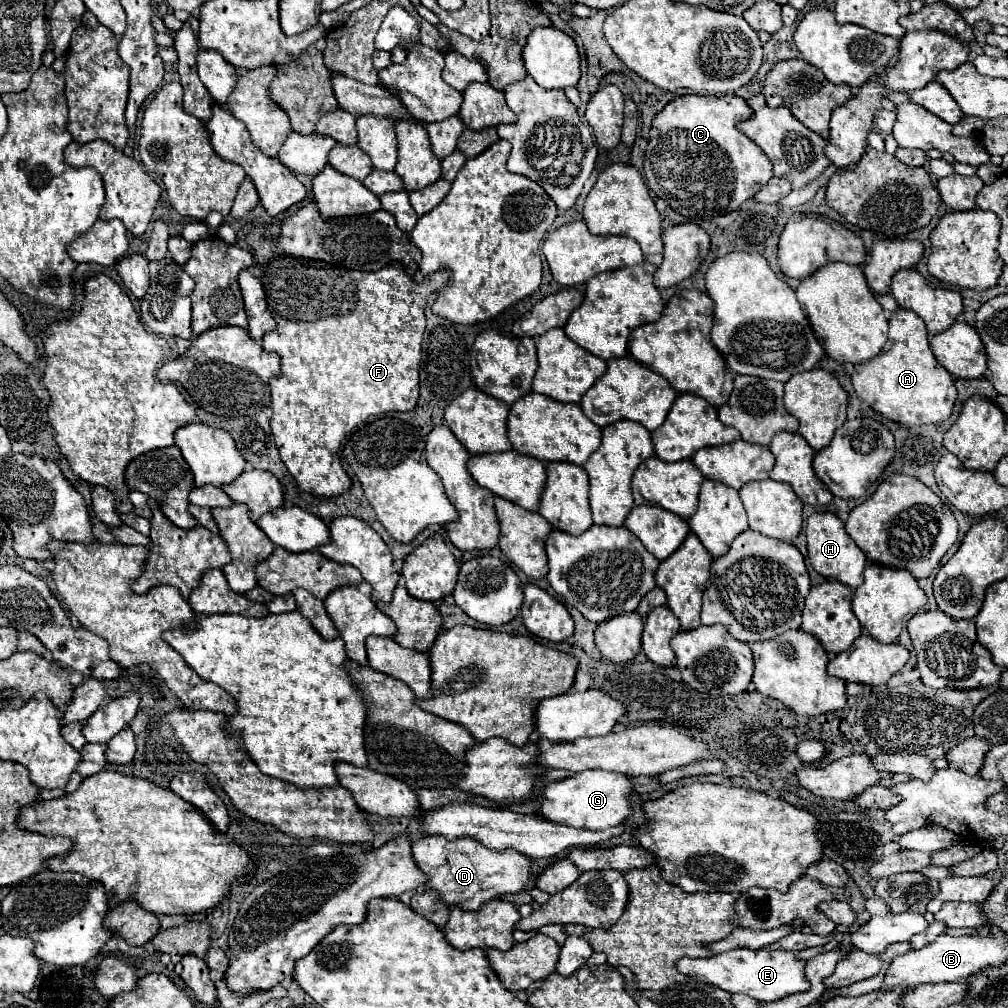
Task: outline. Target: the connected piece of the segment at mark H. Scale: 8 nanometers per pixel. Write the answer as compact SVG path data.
M826 511L810 515L806 521L806 535L808 535L808 557L816 573L828 579L836 579L852 589L860 587L860 583L864 581L862 571L866 567L866 557L858 549L858 545L850 539L850 535L844 529L844 523L834 513Z

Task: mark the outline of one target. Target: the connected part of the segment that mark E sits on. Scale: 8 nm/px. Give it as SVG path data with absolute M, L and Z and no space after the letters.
M736 949L728 953L718 953L712 957L690 959L682 957L676 963L678 971L702 981L706 985L724 989L728 993L744 993L758 1001L774 1001L792 993L800 993L808 989L808 981L804 977L806 961L798 961L792 951L766 951L766 949Z

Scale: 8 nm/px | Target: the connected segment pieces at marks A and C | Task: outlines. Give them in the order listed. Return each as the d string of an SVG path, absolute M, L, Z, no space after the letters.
M896 309L892 313L890 335L880 355L856 365L856 395L876 413L904 427L948 419L956 401L954 379L932 355L926 325L916 313L908 309Z
M682 95L672 99L652 121L650 141L644 155L644 177L648 189L664 199L668 207L690 219L714 219L718 215L740 209L746 199L752 199L772 179L772 163L756 143L736 129L736 123L752 117L752 109L742 97L704 97Z

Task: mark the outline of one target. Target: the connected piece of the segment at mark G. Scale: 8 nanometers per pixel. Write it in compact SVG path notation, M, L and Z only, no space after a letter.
M582 771L574 777L552 781L542 791L542 801L538 815L560 825L576 829L604 831L608 827L620 825L630 815L630 795L632 783L626 775L610 771Z

